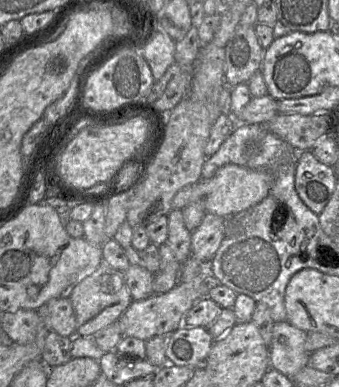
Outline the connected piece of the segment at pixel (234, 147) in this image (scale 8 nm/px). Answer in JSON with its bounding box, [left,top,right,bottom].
[202,123,288,179]

